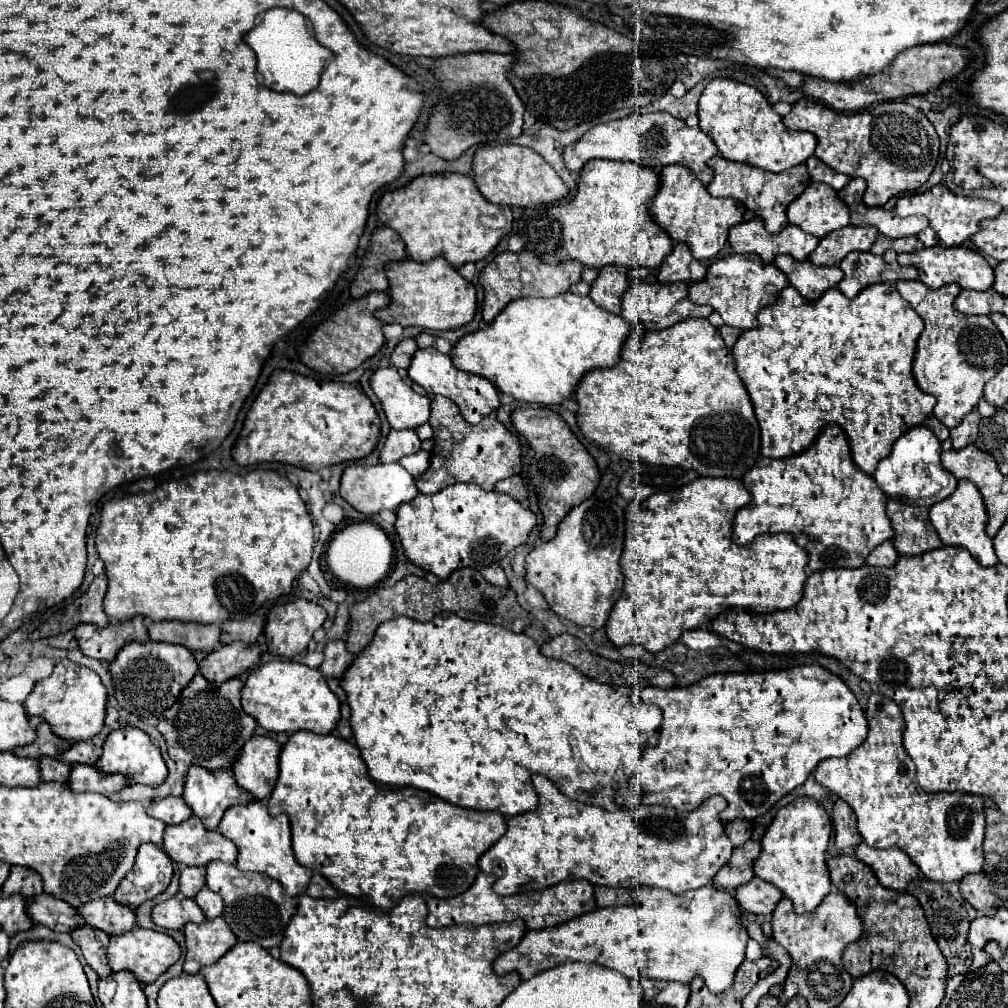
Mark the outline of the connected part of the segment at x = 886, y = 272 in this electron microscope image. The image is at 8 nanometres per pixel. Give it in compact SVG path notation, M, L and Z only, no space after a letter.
M890 250L882 256L872 252L850 252L840 262L844 278L838 284L840 292L854 298L862 288L876 282L898 282L904 276L904 268L896 262L896 252Z

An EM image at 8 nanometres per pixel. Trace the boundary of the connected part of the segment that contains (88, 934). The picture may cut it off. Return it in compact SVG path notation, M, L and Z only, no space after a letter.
M82 926L72 932L74 942L80 946L82 956L86 958L88 966L100 976L106 978L112 974L108 960L106 960L106 948L108 948L108 934L102 930L94 930L90 926Z

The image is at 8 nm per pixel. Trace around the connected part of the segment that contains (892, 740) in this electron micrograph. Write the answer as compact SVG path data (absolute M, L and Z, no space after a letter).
M874 692L866 706L868 718L868 736L866 740L850 752L846 758L826 758L822 760L816 770L814 778L820 786L828 788L832 794L848 802L848 806L858 816L858 830L864 836L864 842L874 848L890 848L898 846L904 850L922 874L932 882L960 882L966 874L974 874L982 870L984 854L982 854L982 840L984 840L984 816L982 816L982 798L974 794L962 792L940 792L940 800L932 800L932 794L924 792L916 782L916 768L910 756L902 746L902 728L904 718L894 704L894 700Z

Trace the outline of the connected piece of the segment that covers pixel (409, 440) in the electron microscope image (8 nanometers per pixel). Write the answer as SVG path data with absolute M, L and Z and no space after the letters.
M390 430L386 444L380 452L380 462L398 462L402 456L420 450L420 438L414 430Z

